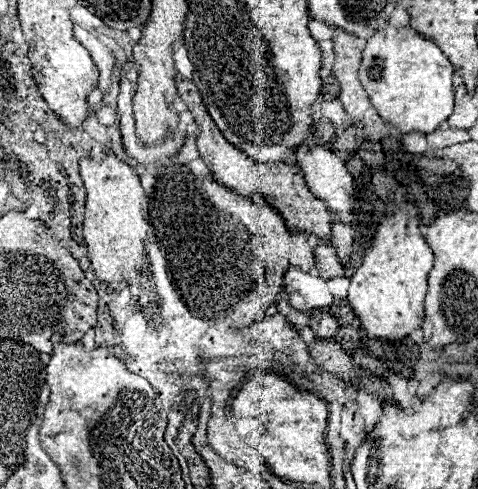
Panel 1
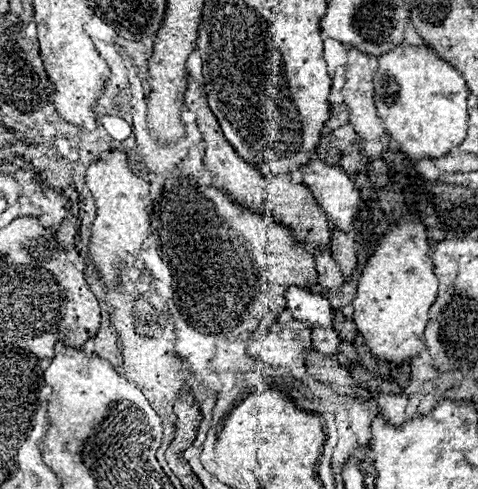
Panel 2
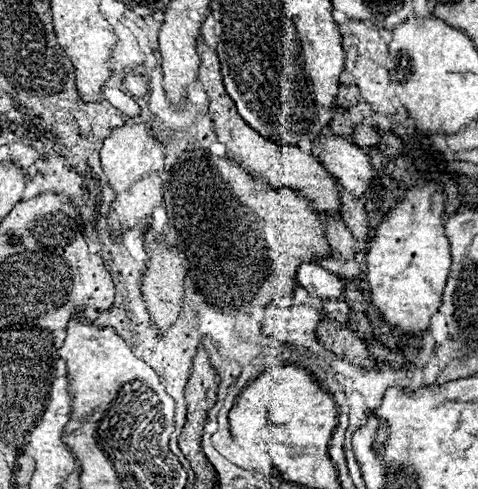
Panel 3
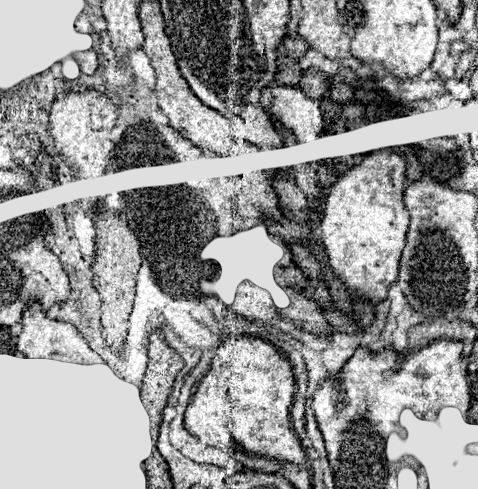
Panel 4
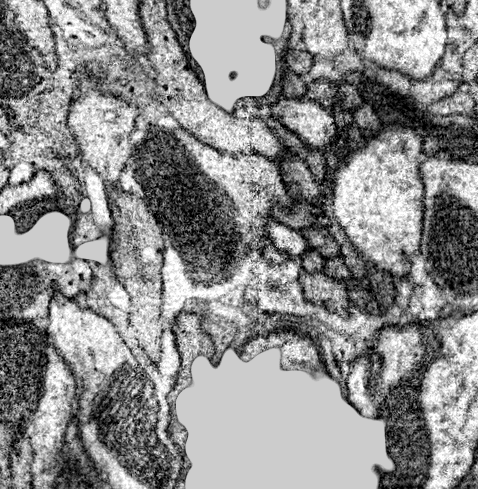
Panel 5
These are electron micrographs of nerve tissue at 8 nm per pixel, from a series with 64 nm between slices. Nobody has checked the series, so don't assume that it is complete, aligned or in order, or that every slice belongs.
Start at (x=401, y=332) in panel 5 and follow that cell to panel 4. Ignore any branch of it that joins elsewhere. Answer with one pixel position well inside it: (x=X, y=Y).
(x=389, y=417)

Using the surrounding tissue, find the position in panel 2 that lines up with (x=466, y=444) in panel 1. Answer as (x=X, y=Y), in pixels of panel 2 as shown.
(x=461, y=476)

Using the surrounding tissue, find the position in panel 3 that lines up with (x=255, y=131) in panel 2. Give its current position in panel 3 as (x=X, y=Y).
(x=270, y=113)

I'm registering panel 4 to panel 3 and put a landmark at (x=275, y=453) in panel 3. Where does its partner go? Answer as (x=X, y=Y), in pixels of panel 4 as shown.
(x=235, y=427)

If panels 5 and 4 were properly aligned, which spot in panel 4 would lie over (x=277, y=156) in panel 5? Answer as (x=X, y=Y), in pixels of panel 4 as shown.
(x=260, y=138)

